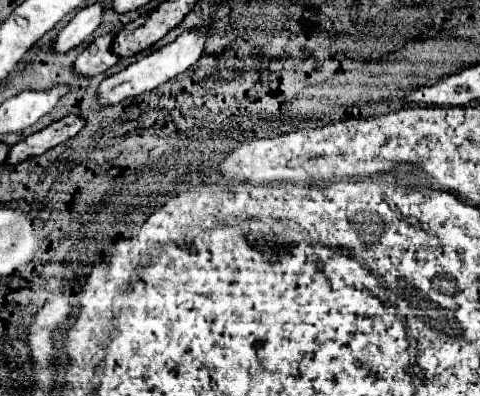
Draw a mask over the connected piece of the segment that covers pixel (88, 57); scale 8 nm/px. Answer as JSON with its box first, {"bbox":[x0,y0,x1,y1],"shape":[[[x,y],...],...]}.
{"bbox":[74,35,120,77],"shape":[[[100,35],[90,45],[84,47],[84,51],[74,61],[76,75],[94,77],[114,67],[120,61],[120,57],[112,53],[112,37],[114,35]]]}

